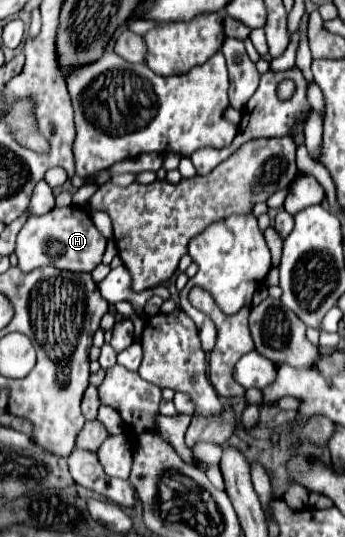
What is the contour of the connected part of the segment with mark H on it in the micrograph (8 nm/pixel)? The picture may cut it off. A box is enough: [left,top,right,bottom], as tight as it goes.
[16,204,106,272]

